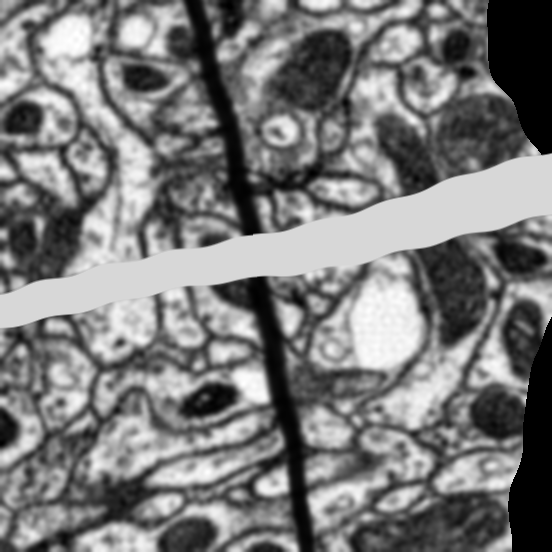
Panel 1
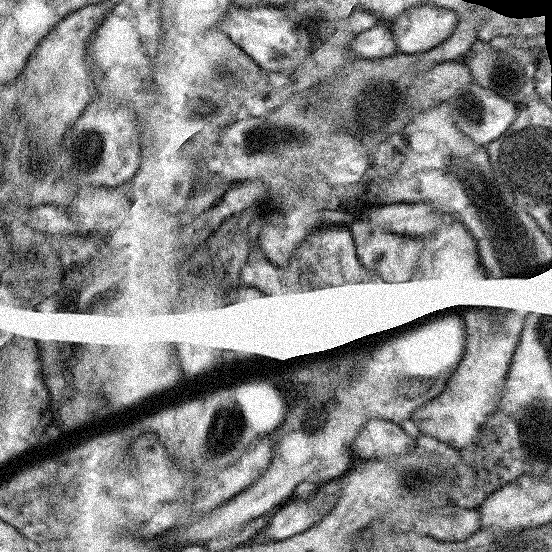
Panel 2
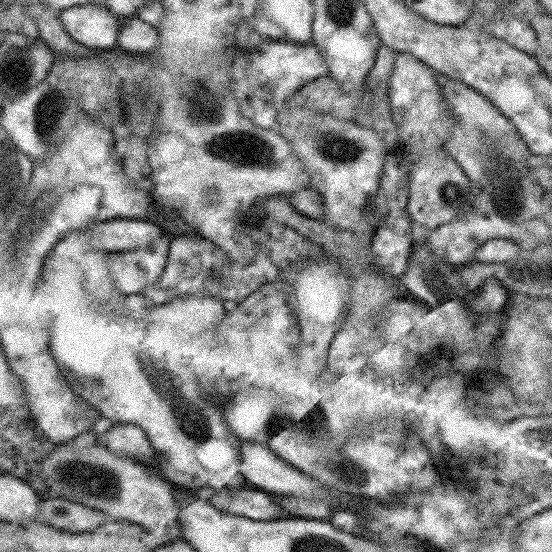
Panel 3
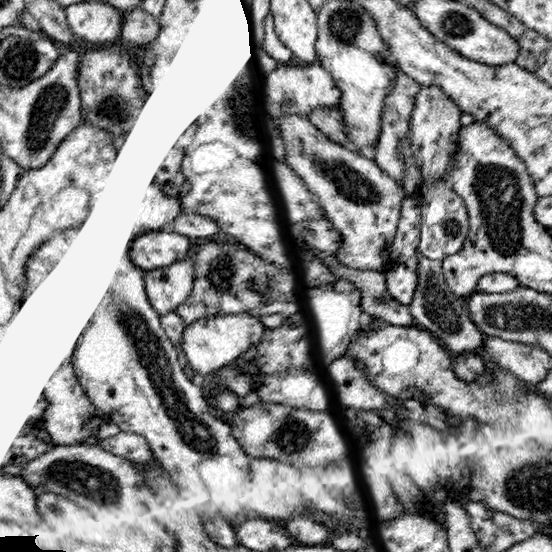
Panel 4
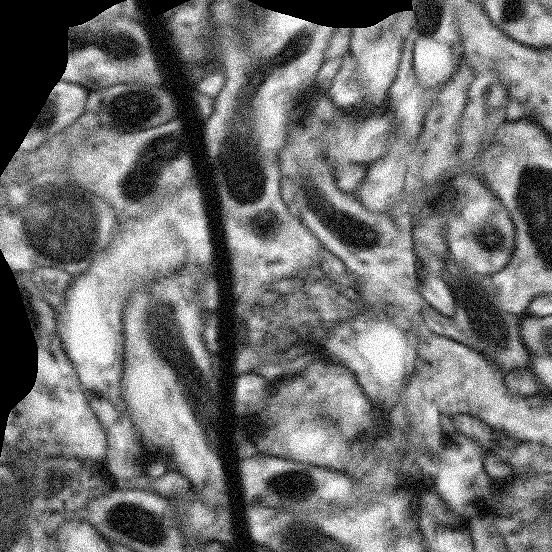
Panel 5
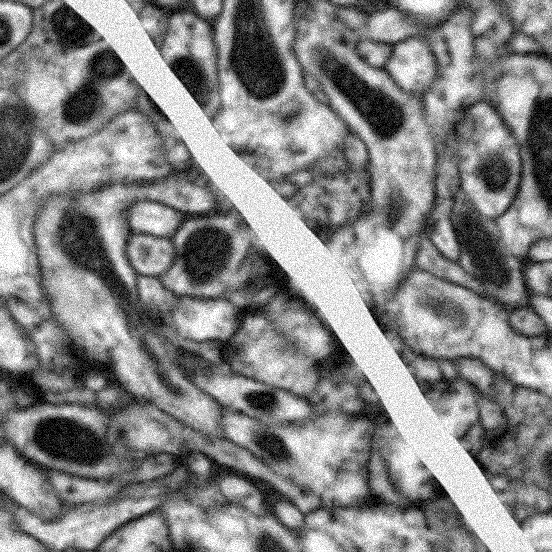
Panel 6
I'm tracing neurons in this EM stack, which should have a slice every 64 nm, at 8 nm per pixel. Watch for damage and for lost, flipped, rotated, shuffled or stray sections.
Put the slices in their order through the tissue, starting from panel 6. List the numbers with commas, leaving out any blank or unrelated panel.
6, 5, 4, 3, 2, 1

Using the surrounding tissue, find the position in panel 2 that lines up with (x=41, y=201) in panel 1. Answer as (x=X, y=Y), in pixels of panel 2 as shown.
(x=85, y=280)

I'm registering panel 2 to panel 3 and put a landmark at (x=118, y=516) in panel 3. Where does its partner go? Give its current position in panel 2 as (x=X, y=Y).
(x=394, y=513)

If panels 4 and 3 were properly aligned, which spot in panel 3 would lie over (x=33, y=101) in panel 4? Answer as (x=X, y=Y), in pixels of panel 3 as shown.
(x=37, y=102)

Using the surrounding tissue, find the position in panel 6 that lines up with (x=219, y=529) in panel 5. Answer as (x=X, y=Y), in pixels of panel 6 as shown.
(x=166, y=442)

